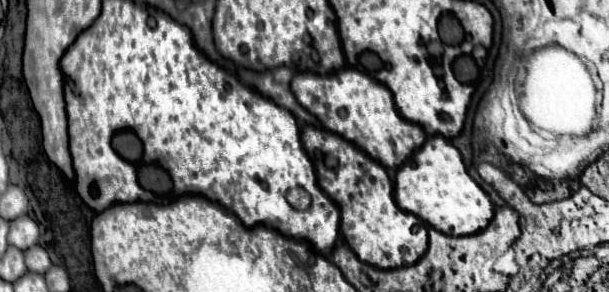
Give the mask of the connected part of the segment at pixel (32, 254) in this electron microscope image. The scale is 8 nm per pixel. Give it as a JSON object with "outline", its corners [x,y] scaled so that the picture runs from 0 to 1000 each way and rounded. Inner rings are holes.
{"outline":[[[54,839],[41,860],[41,908],[48,928],[54,935],[74,935],[74,921],[80,921],[84,894],[80,894],[80,873],[77,860],[67,846],[67,839]]]}

